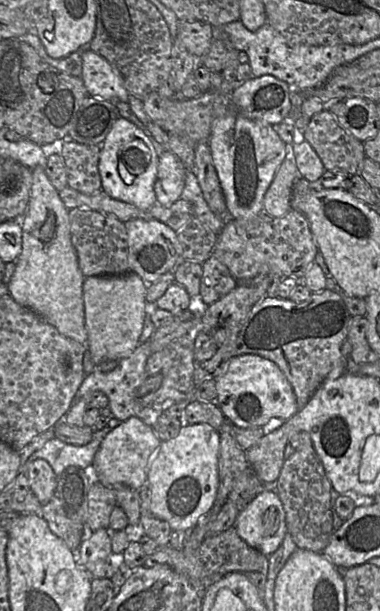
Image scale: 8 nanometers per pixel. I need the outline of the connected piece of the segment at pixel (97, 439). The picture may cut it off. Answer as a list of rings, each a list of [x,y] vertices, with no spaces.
[[[110,418],[108,424],[102,430],[94,431],[92,440],[82,446],[71,445],[52,438],[41,449],[31,454],[28,458],[28,466],[36,459],[44,459],[57,476],[60,476],[69,466],[77,466],[82,469],[92,466],[94,456],[103,438],[120,423],[116,418]]]

